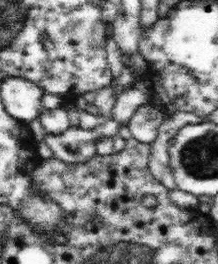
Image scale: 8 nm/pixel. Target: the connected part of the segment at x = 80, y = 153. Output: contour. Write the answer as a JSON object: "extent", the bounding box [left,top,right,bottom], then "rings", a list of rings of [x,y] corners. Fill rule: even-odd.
{"extent":[45,118,128,164],"rings":[[[112,118],[90,130],[70,126],[62,134],[47,134],[45,141],[56,159],[68,164],[86,164],[99,154],[98,142],[118,137],[120,128],[126,126],[127,122],[128,120],[123,122],[123,120]]]}

